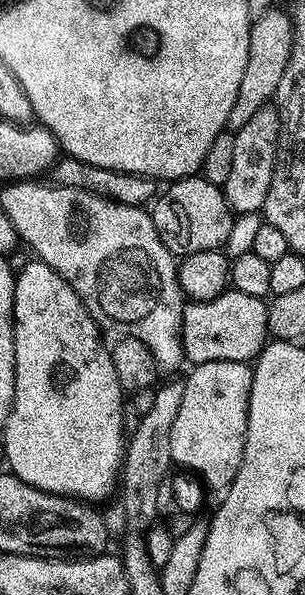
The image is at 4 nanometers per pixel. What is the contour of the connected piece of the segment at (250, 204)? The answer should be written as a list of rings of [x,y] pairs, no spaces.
[[[266,103],[240,126],[240,130],[233,133],[234,145],[232,146],[232,171],[228,174],[228,182],[224,186],[226,201],[230,203],[231,209],[235,213],[255,212],[261,213],[264,206],[264,198],[268,194],[268,186],[272,186],[272,174],[274,173],[274,163],[278,157],[278,141],[282,139],[282,116],[278,113],[277,107],[273,103]]]

